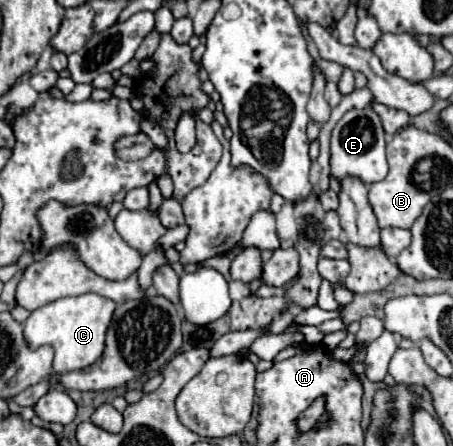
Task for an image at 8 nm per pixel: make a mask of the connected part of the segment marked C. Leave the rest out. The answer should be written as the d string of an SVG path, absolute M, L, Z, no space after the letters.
M85 293L77 297L63 297L49 305L35 309L29 319L23 323L23 337L31 349L41 345L51 345L55 349L53 371L67 373L93 365L105 347L105 333L109 329L109 321L113 309L117 305L97 293Z

